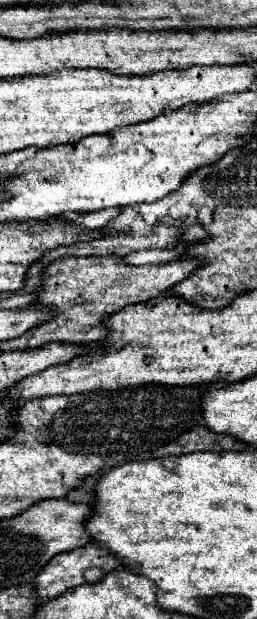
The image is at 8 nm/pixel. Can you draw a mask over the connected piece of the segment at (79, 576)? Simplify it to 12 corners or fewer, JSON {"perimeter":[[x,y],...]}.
{"perimeter":[[95,543],[55,555],[35,577],[41,603],[121,563]]}

